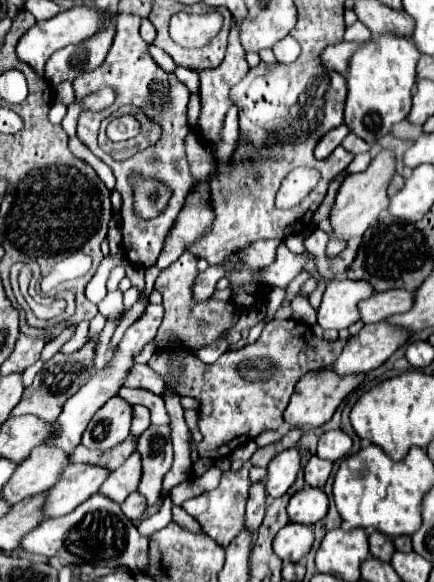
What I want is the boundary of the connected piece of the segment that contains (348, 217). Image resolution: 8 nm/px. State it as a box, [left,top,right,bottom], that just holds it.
[331,149,395,239]

